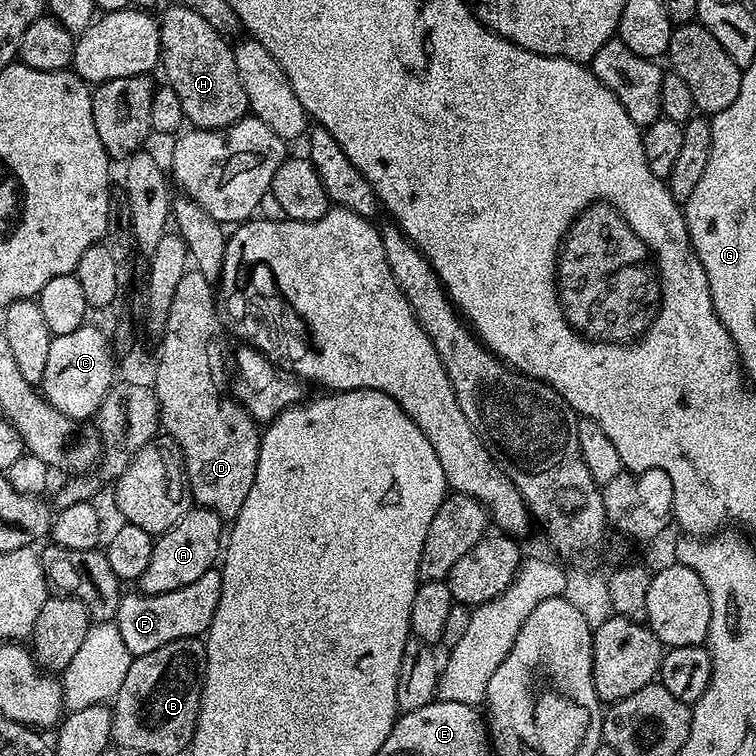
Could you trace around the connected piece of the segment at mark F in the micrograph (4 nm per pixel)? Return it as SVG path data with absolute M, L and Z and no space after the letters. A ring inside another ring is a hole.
M213 570L190 582L190 586L182 586L166 594L148 596L142 591L133 590L129 596L128 593L121 595L114 623L122 634L122 642L126 642L126 650L130 650L133 656L150 654L150 650L158 650L158 646L166 646L166 642L191 636L203 637L221 598L222 578L219 571Z

